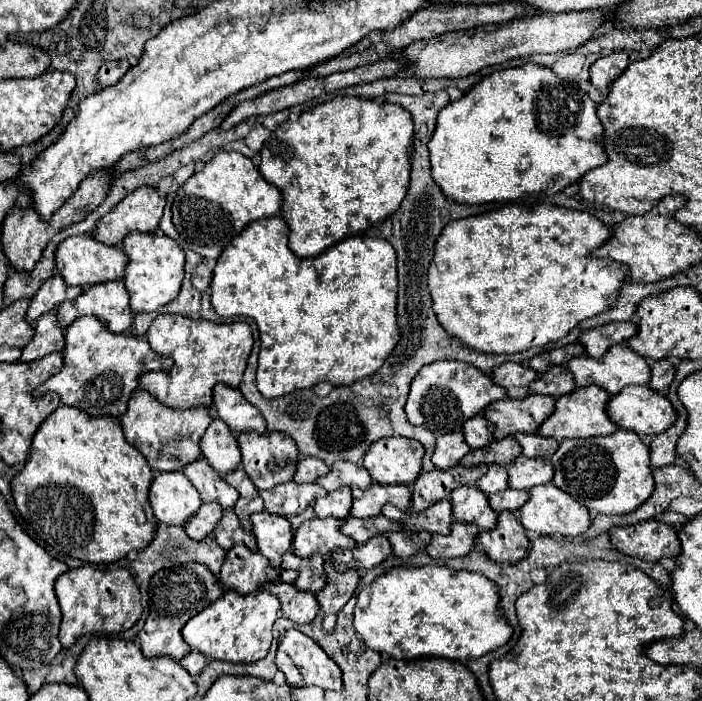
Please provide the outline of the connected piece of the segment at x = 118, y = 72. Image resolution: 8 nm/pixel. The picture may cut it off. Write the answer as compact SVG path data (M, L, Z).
M121 60L121 62L105 62L101 68L99 68L99 72L97 72L97 82L99 82L99 86L113 86L113 84L117 84L121 78L123 78L123 74L127 72L127 68L129 68L131 64L129 64L129 60Z

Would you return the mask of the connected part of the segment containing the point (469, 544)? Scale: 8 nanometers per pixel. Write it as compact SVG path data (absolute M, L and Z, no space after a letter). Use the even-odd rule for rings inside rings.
M453 522L451 524L451 534L447 534L447 536L433 534L425 552L431 558L457 558L457 556L469 554L473 550L473 542L475 542L477 534L479 534L477 526L463 524L463 522Z

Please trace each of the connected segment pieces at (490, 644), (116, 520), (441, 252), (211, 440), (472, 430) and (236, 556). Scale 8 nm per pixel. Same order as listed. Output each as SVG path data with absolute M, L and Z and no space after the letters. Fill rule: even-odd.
M401 566L383 572L369 586L357 594L357 606L353 612L353 626L361 634L367 648L375 652L385 652L391 658L411 660L419 656L437 656L449 660L471 660L485 656L491 650L503 646L513 630L507 624L503 612L499 610L497 586L477 572L453 570L447 566Z
M61 404L35 432L25 468L11 480L23 530L39 546L91 564L111 564L129 550L143 550L157 526L147 502L153 472L145 462L125 440L119 420L91 418Z
M533 204L533 206L505 206L503 210L493 210L487 214L479 214L479 216L469 216L469 218L461 218L455 222L449 222L443 232L439 234L439 240L435 244L435 256L429 264L429 274L427 274L427 286L429 286L429 294L433 300L433 312L439 320L439 324L447 330L449 336L459 338L467 348L477 350L477 352L487 352L487 354L511 354L511 352L521 352L521 350L529 350L533 346L545 346L549 342L555 342L559 338L563 338L573 326L577 326L581 320L591 318L603 310L607 310L607 306L611 306L617 298L619 286L621 282L627 278L627 268L619 266L617 262L611 260L601 260L601 258L593 258L589 252L599 248L601 242L605 242L609 238L609 228L597 220L595 216L587 214L587 212L579 212L579 210L569 210L569 208L561 208L561 206L553 206L553 204Z
M213 418L207 432L201 438L201 452L207 458L209 466L223 478L225 474L229 474L231 470L237 470L241 464L241 452L237 446L235 436L231 434L229 426L219 420Z
M479 416L475 418L469 418L465 424L463 424L463 436L465 436L465 442L475 450L475 448L483 448L487 444L493 442L493 426Z
M237 544L225 556L221 566L219 582L237 594L257 592L269 580L269 562L259 552L247 550L247 546Z

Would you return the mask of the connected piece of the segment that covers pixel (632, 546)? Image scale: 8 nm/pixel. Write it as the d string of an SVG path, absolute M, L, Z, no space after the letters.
M657 520L613 528L609 536L611 536L611 544L619 552L645 562L675 558L679 554L679 540L675 528Z

